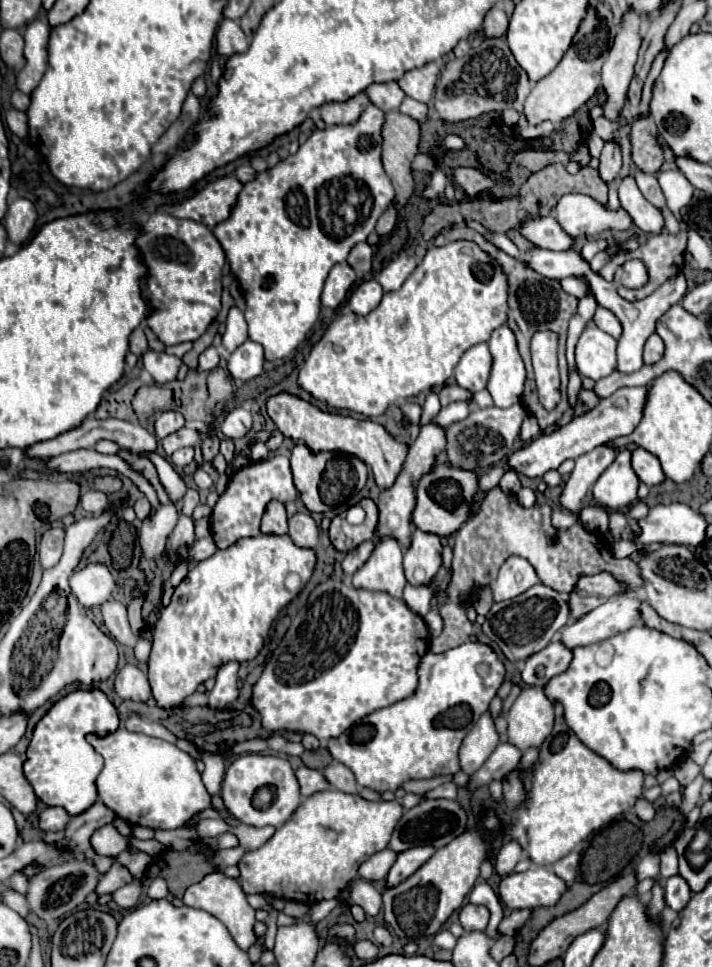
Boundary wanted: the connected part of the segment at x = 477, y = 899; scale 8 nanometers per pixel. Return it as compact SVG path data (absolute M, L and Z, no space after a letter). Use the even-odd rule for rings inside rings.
M479 881L479 883L473 887L473 891L469 893L469 901L471 901L471 903L485 905L485 907L489 909L490 919L485 932L491 939L499 939L500 935L497 929L504 917L504 913L503 909L501 909L501 903L499 903L499 897L497 897L496 892L491 889L485 881Z

